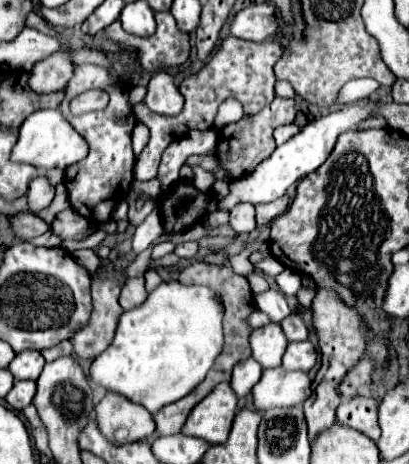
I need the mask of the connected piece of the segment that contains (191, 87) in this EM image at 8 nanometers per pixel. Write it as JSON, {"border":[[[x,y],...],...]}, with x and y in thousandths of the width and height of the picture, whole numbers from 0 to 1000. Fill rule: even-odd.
{"border":[[[555,80],[540,93],[535,110],[501,136],[501,144],[482,162],[472,162],[443,179],[452,231],[447,231],[438,252],[399,252],[399,248],[369,244],[364,235],[330,231],[335,261],[355,265],[369,278],[369,300],[330,347],[330,386],[335,390],[364,390],[364,386],[384,381],[384,360],[389,360],[399,321],[418,304],[438,300],[438,291],[447,295],[472,278],[521,274],[531,235],[555,209],[584,213],[604,252],[628,248],[643,231],[653,231],[672,209],[667,183],[677,170],[667,157],[667,140],[687,127],[687,119],[692,119],[692,97],[677,84],[653,84],[643,93],[614,93],[614,88]]]}

